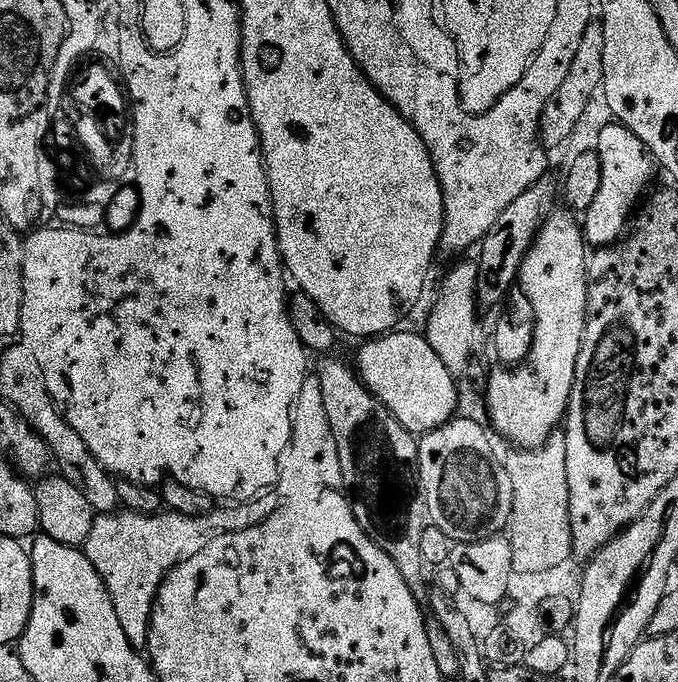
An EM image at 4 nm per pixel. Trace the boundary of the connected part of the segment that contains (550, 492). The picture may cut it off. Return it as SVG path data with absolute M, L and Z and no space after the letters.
M557 430L552 437L535 450L516 450L506 460L504 469L510 474L510 486L514 486L514 510L510 525L512 541L512 570L518 574L544 576L554 566L573 559L572 531L570 530L570 482L566 482L566 442L563 431Z

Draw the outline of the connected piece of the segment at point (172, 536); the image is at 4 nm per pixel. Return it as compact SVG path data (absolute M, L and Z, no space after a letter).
M268 508L218 510L207 512L204 516L183 516L167 510L157 512L154 516L127 510L97 515L92 522L90 538L86 538L82 551L94 570L98 570L130 646L137 650L147 649L156 596L168 573L174 571L183 560L194 558L198 550L206 550L214 538L234 534L238 530L250 530L267 516Z

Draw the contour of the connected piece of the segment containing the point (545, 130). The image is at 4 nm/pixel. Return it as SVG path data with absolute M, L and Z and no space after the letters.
M593 22L586 34L582 34L582 42L578 46L578 54L570 65L570 74L558 86L558 94L546 102L546 110L542 110L540 119L540 143L545 149L553 150L559 144L564 144L576 132L584 111L592 99L597 99L604 82L604 71L602 70L602 50L606 50L606 38L604 37L604 25L600 22Z

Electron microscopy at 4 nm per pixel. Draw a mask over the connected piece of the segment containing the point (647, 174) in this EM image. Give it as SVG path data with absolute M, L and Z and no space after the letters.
M611 123L601 130L598 145L602 162L602 186L594 197L594 206L590 206L590 210L582 216L584 239L597 249L607 248L625 235L642 197L649 191L648 183L652 180L654 169L654 161L641 140L623 124Z

